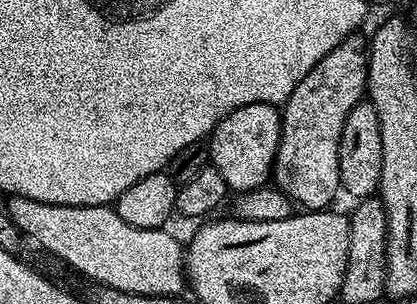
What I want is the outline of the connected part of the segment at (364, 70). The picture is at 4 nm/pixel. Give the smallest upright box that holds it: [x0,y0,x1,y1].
[272,34,368,210]

